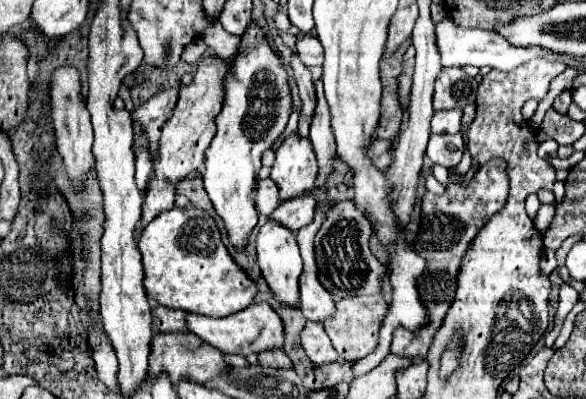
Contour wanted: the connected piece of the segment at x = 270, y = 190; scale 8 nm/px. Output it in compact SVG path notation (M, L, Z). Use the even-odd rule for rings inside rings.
M263 179L257 183L255 205L265 217L269 217L279 207L279 187L273 179Z

